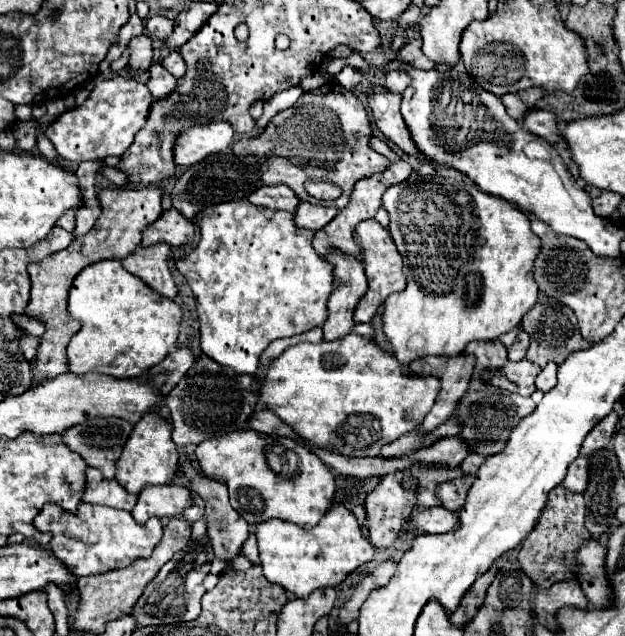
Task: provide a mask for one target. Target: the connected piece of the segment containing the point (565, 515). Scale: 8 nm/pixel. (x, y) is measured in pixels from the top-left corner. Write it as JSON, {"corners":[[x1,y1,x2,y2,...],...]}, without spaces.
{"corners":[[556,486,548,494,548,502,528,538,522,542,518,552,518,562,522,570,542,588,552,586,554,582,576,578,576,562,574,550,582,538,588,538,590,532,584,526,584,498,582,494,568,492,562,486]]}

